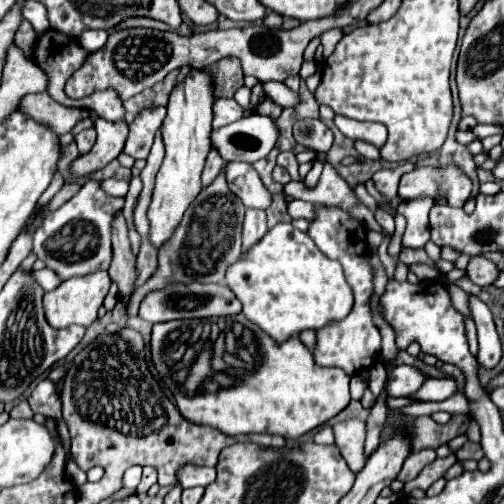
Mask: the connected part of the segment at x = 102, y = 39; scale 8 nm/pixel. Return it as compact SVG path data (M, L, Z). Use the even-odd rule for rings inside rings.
M84 30L76 40L80 40L78 44L84 48L84 50L96 50L96 48L102 48L106 44L106 38L108 38L108 32L104 30Z

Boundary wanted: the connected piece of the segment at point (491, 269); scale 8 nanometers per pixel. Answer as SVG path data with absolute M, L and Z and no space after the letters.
M474 256L466 268L468 278L478 284L478 286L490 286L496 282L496 278L500 276L500 270L496 268L494 262L490 262L484 256Z

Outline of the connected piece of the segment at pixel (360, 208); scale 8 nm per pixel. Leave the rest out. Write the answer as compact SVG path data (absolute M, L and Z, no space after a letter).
M330 162L324 163L316 188L309 189L303 182L291 180L284 185L284 193L294 196L294 199L318 202L318 204L324 204L324 206L340 206L340 208L348 210L354 218L358 218L366 228L386 234L376 224L372 212L356 198L354 190L346 184L346 180L338 174L338 170Z

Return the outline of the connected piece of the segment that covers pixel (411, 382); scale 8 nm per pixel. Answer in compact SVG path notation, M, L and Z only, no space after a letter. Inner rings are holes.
M400 364L392 368L388 380L388 396L412 396L420 390L420 386L428 380L428 376L412 364Z

